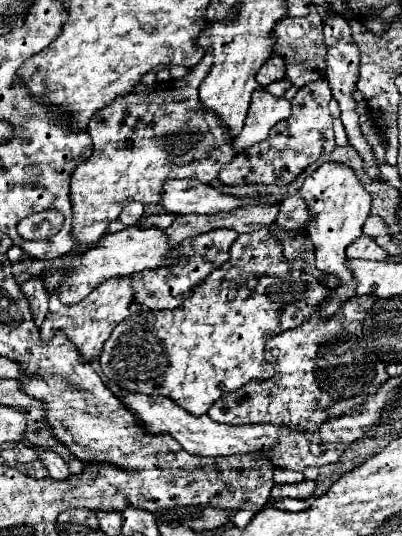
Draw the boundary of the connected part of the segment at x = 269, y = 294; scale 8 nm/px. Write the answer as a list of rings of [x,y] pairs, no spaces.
[[[260,228],[250,234],[240,234],[230,250],[230,260],[216,268],[204,282],[194,288],[192,298],[184,300],[174,310],[150,310],[132,314],[122,320],[104,342],[100,368],[106,378],[122,390],[142,392],[150,396],[168,396],[194,416],[202,416],[226,392],[242,388],[250,380],[268,380],[274,368],[264,360],[264,344],[270,336],[288,328],[300,326],[328,296],[328,288],[320,280],[302,272],[300,264],[288,262],[282,256],[282,246]]]

